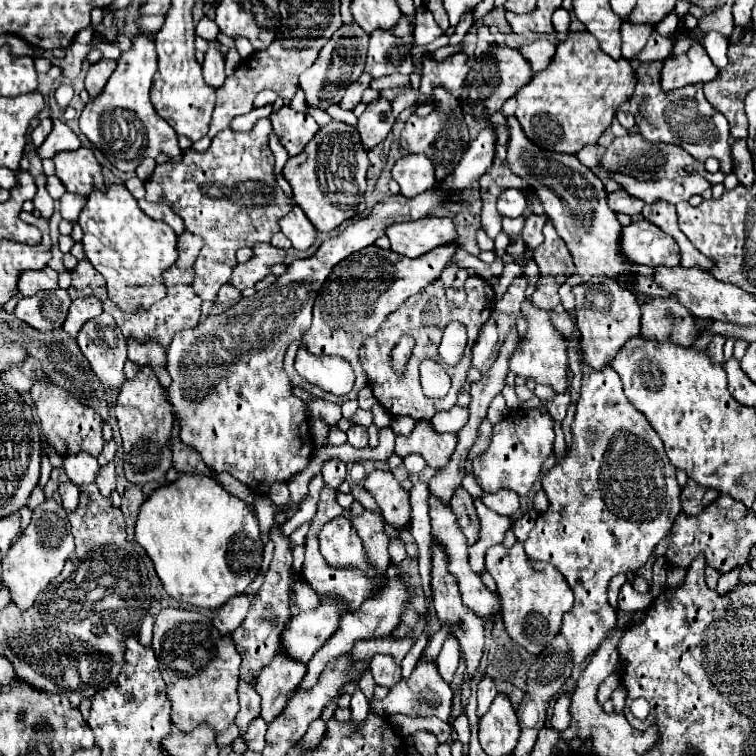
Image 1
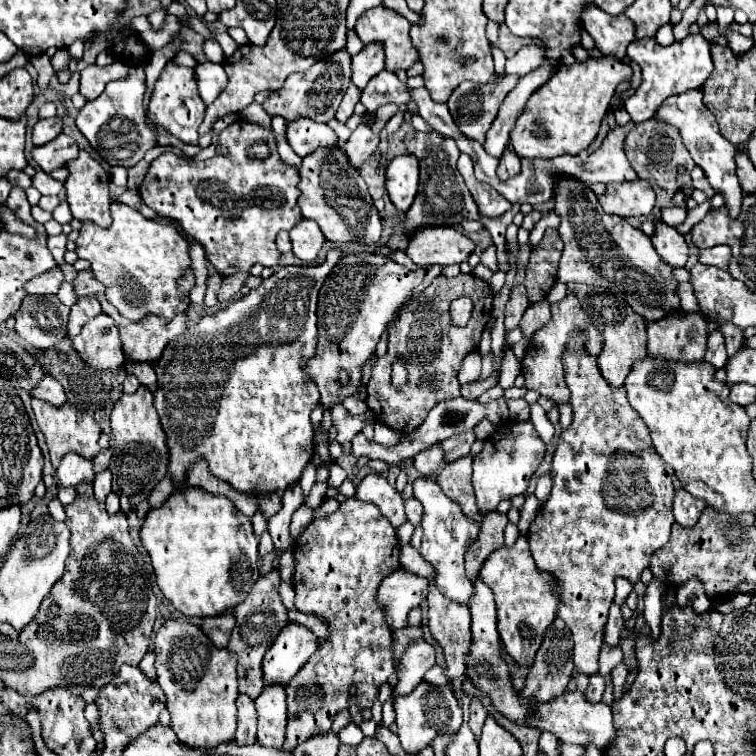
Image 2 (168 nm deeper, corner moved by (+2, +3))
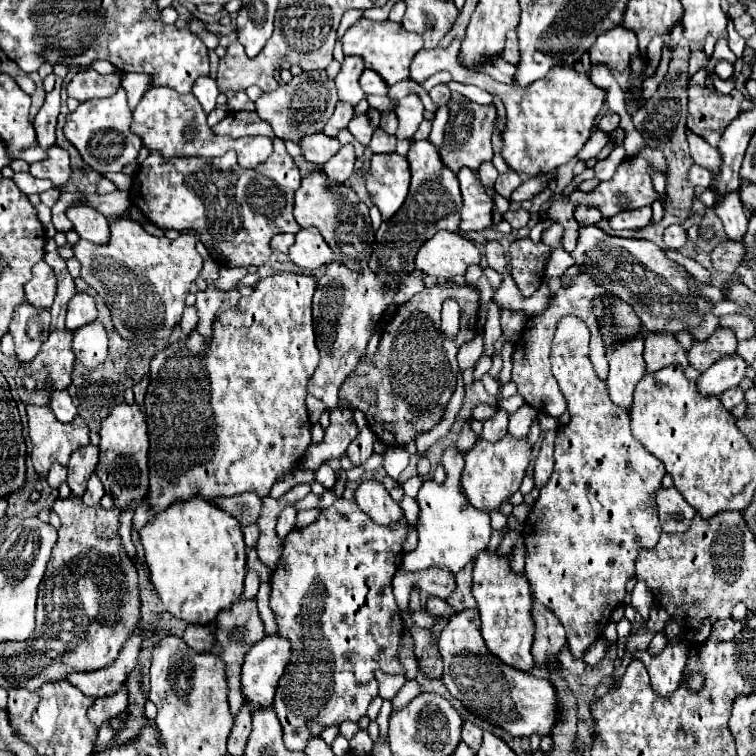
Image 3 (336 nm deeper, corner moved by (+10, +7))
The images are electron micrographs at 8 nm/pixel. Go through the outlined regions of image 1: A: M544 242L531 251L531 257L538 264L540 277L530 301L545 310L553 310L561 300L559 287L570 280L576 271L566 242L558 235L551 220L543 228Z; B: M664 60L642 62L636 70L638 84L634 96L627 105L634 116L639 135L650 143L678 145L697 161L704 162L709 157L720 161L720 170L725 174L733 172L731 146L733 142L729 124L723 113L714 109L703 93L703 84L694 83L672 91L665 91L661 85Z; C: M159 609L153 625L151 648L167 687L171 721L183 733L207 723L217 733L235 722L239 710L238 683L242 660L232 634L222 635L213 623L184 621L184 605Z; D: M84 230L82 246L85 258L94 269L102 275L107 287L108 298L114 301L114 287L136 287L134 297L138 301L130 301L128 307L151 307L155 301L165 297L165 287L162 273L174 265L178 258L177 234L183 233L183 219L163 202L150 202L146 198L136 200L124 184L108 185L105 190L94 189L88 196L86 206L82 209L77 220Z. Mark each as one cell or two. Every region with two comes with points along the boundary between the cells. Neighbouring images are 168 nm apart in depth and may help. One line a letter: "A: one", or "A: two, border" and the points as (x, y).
A: one
B: one
C: one
D: two, border (138, 201), (138, 205), (149, 216), (163, 220), (177, 233)

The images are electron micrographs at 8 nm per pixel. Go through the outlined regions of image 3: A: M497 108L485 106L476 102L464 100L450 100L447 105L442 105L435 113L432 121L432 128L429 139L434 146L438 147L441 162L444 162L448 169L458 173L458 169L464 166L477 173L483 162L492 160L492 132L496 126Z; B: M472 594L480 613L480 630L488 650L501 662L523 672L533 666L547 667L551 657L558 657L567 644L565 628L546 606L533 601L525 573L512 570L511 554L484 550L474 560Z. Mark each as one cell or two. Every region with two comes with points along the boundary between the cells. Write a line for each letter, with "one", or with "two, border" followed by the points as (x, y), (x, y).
A: two, border (447, 104), (448, 116), (444, 126), (445, 143), (439, 149)
B: two, border (533, 601), (531, 614), (534, 622), (534, 632), (530, 653), (535, 664)

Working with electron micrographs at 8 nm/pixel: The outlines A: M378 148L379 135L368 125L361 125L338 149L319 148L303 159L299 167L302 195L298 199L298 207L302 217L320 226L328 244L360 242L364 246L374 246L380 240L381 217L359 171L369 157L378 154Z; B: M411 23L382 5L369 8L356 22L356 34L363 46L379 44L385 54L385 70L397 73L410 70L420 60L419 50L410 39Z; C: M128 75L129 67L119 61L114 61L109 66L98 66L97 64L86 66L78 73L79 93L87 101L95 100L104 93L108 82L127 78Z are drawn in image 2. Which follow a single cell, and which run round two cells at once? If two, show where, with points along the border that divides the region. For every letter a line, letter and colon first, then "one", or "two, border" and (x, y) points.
A: two, border (342, 146), (347, 162), (358, 170)
B: one
C: one

